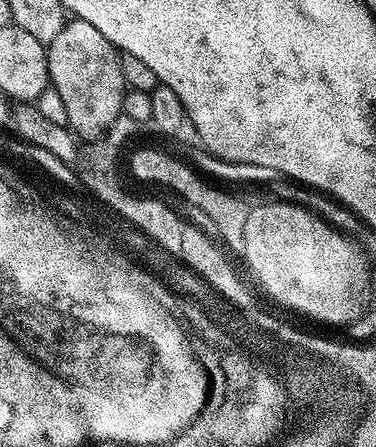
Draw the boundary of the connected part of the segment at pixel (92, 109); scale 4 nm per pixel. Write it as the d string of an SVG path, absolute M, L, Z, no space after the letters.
M78 18L68 19L61 34L46 49L47 78L50 87L61 94L67 127L80 141L100 140L115 119L123 115L123 96L129 91L125 78L121 78L120 53L97 26L89 26L89 22Z

